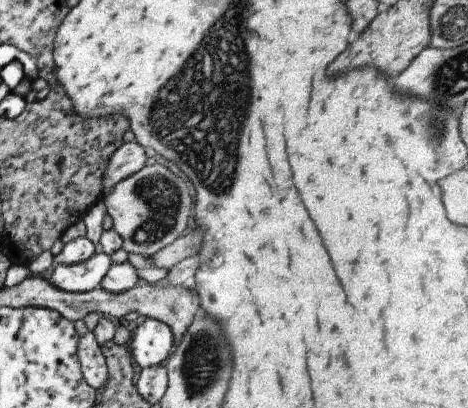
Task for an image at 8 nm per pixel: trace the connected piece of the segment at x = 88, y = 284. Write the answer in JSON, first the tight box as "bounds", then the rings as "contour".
{"bounds":[49,254,113,293],"contour":[[[95,254],[75,265],[56,265],[49,281],[60,290],[73,293],[88,292],[100,286],[101,280],[113,265],[110,255]]]}

